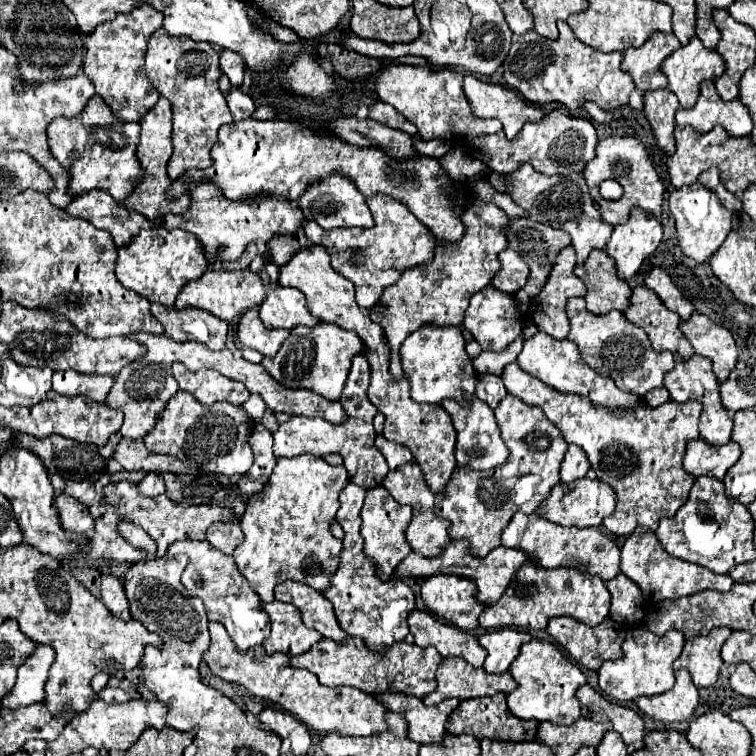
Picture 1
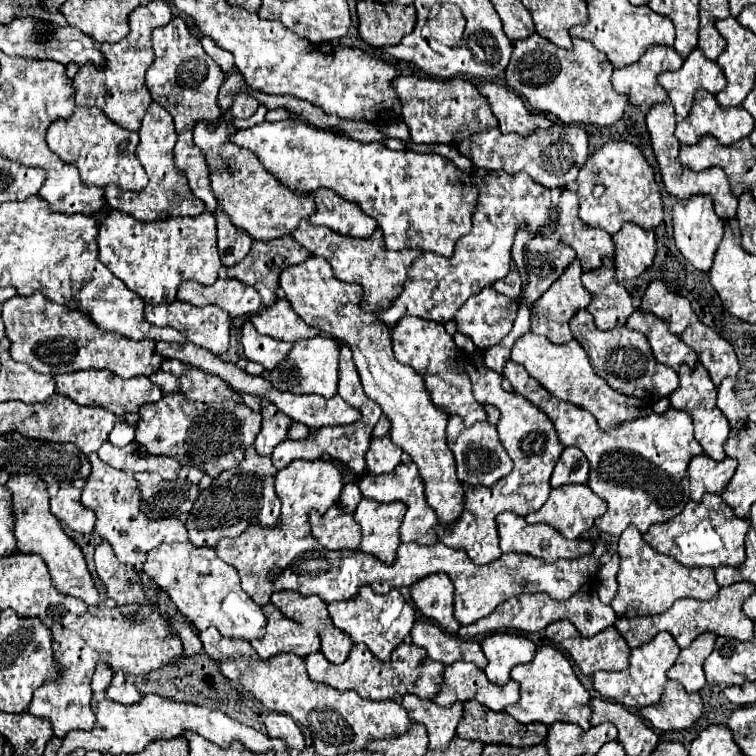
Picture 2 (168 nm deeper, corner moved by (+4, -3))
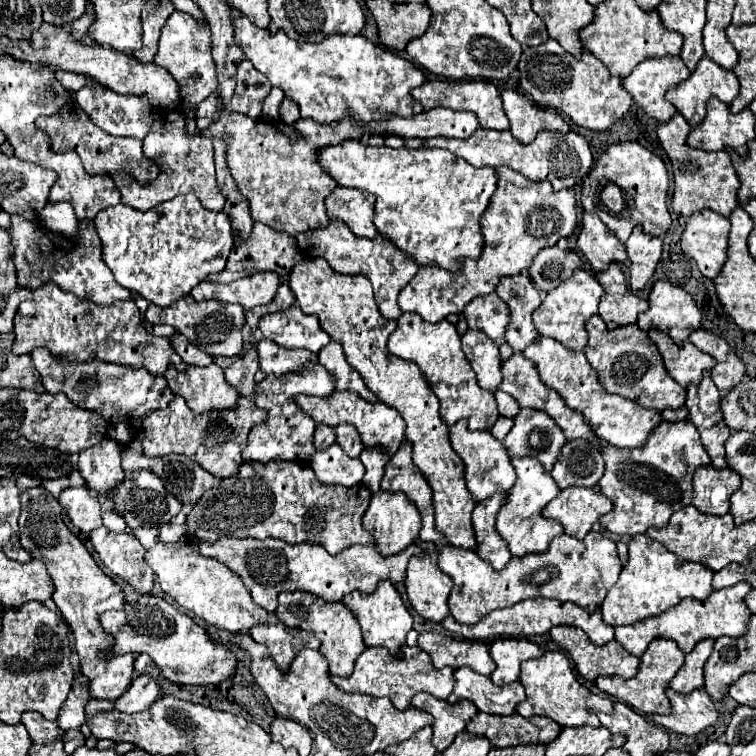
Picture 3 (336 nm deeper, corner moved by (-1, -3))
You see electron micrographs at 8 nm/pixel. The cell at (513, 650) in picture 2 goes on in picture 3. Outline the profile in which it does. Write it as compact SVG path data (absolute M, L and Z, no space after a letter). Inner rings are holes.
M500 638L490 646L490 654L496 662L496 670L490 678L496 686L504 686L520 678L520 664L524 660L538 658L544 650L526 638Z

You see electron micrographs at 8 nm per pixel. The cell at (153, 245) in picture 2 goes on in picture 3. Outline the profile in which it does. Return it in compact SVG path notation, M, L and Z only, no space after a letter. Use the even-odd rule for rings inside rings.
M178 194L176 198L162 202L160 206L148 212L116 204L114 208L98 212L98 216L94 218L94 226L102 242L102 260L112 270L116 282L132 292L138 292L148 302L162 306L172 304L182 296L188 296L198 282L206 280L208 274L222 272L222 268L226 266L226 258L234 246L232 224L228 214L222 210L220 212L206 210L194 194Z

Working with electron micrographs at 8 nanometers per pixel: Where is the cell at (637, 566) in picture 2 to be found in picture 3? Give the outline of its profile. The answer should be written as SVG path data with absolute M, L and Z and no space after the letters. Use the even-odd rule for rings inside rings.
M638 534L628 542L628 562L602 604L602 620L610 626L626 626L648 616L658 616L684 598L706 600L712 592L712 574L704 564L684 562L650 536Z

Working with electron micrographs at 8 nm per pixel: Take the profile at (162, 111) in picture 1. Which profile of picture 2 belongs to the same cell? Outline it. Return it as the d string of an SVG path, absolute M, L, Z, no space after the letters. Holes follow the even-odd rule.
M153 102L145 112L145 118L139 128L139 138L141 142L137 146L137 158L149 176L149 184L141 192L123 192L123 196L117 196L115 190L109 190L107 204L141 222L167 220L171 216L199 216L205 210L205 204L203 200L197 200L193 192L189 192L185 180L181 180L181 176L177 176L173 168L173 146L177 142L177 134L173 128L171 114L165 108L161 108L157 102Z

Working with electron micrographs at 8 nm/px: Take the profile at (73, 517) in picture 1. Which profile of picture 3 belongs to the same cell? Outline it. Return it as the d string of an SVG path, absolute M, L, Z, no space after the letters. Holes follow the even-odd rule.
M84 486L84 488L66 488L60 498L60 506L70 516L72 524L82 532L92 532L94 528L102 526L102 506L98 498Z

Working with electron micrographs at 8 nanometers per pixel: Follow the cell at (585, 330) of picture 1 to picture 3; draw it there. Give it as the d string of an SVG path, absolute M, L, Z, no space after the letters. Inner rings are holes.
M596 314L586 322L588 330L588 346L584 350L590 366L598 374L598 382L610 394L620 394L636 404L652 410L666 410L666 408L680 408L686 400L686 390L680 384L674 384L670 376L666 376L666 368L662 364L662 356L658 348L654 348L648 334L644 334L636 324L614 328L612 332L606 328L604 320Z

